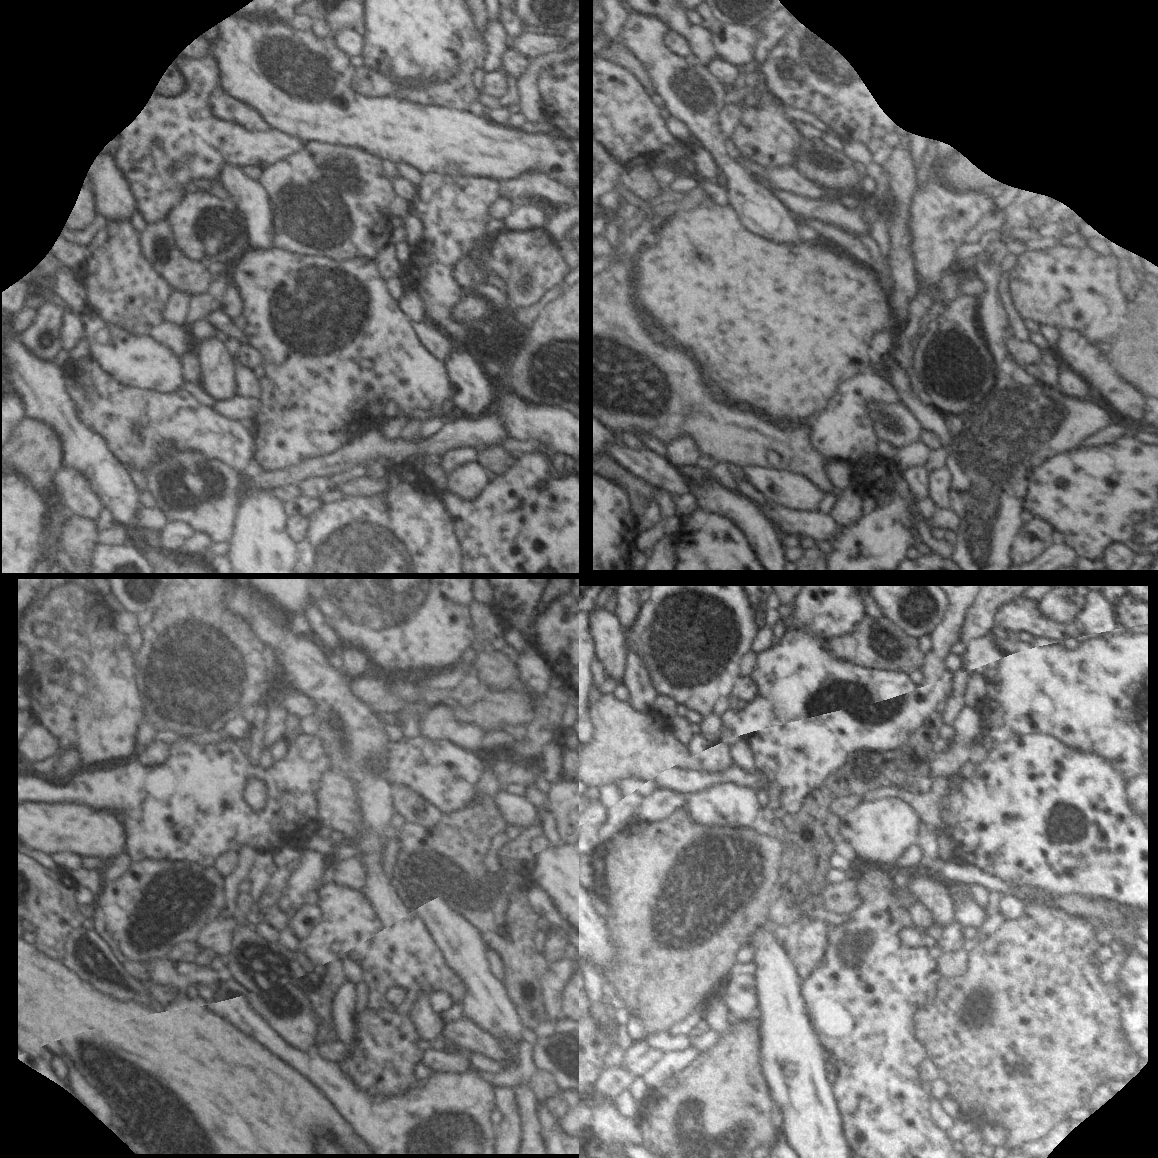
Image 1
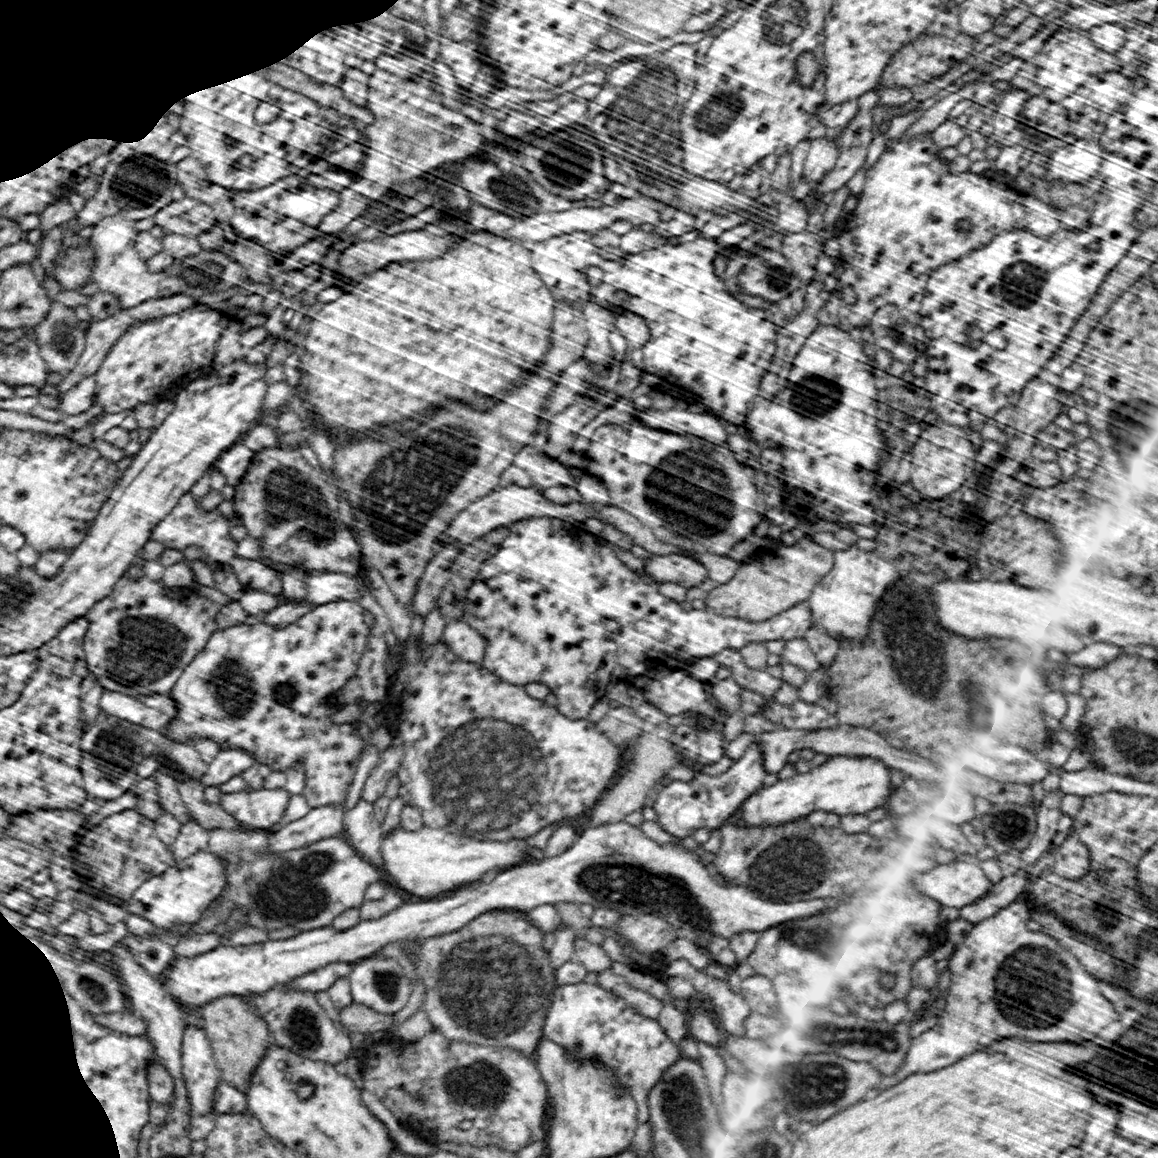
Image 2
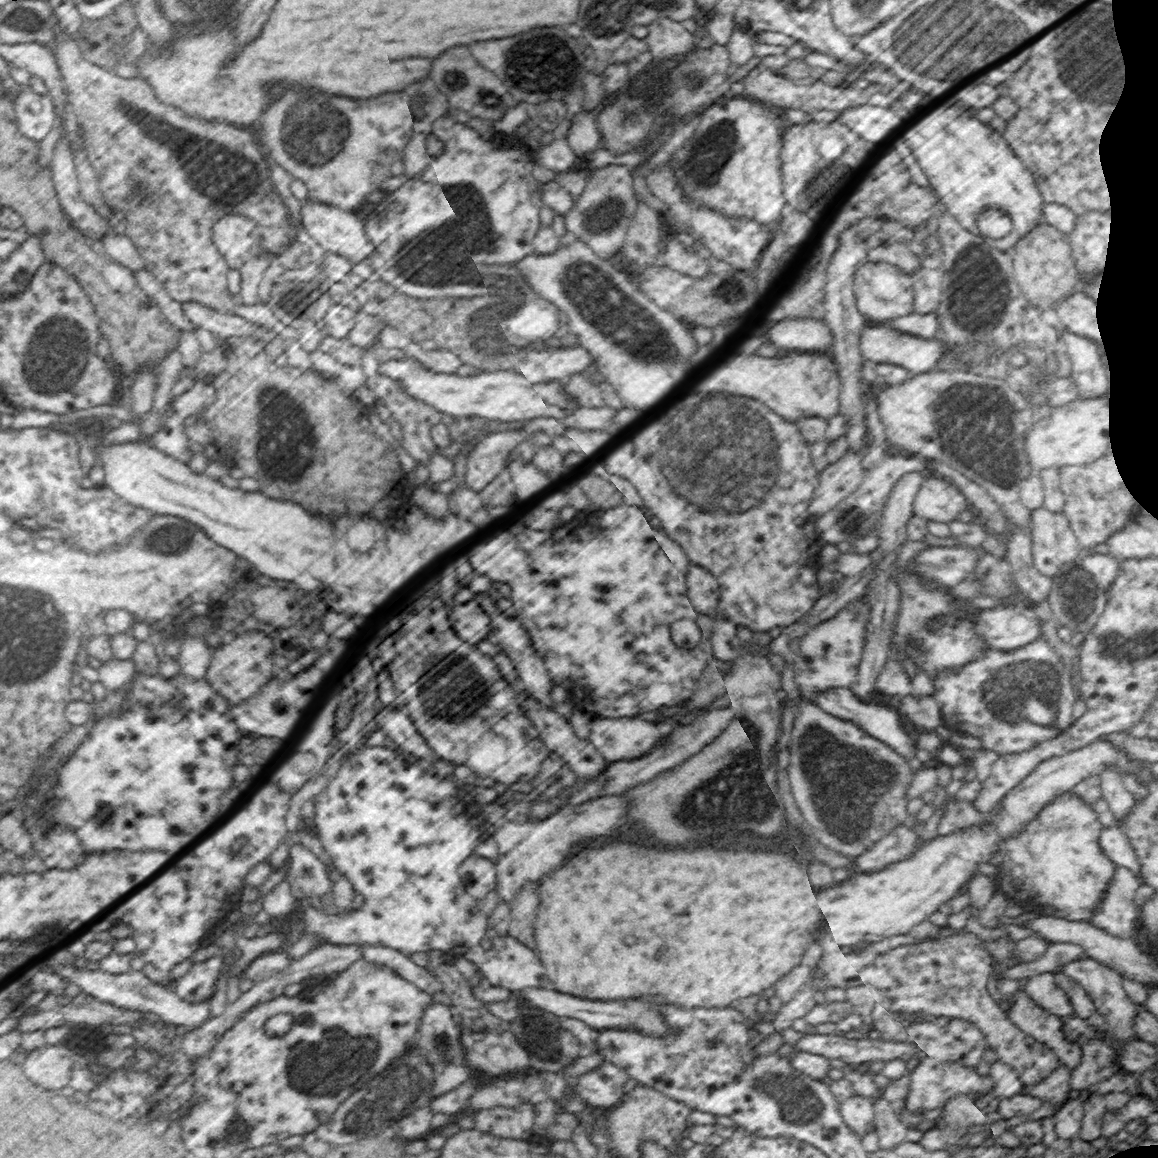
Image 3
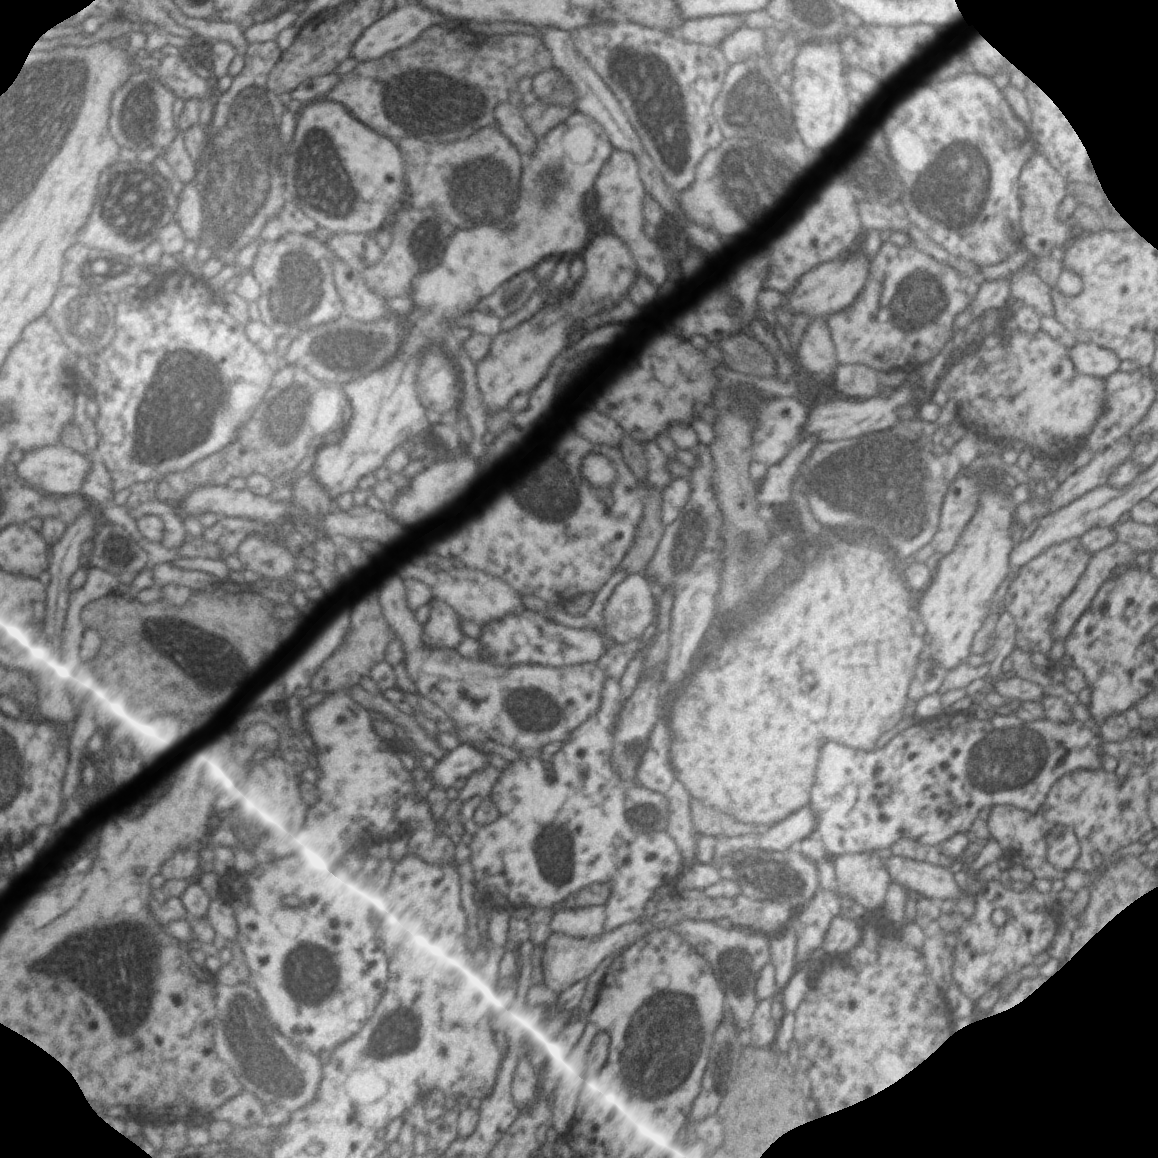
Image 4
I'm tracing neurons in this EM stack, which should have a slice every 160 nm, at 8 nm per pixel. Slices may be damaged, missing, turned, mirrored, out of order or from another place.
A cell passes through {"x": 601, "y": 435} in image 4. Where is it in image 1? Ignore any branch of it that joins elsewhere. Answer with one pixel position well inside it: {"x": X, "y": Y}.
{"x": 466, "y": 481}

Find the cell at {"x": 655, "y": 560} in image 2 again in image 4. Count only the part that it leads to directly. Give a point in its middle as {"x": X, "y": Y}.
{"x": 444, "y": 629}

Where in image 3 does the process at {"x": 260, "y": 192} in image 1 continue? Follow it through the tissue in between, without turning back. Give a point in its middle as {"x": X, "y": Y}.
{"x": 1008, "y": 628}

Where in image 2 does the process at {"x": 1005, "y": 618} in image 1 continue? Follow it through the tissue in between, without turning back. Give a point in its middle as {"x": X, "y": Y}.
{"x": 852, "y": 144}

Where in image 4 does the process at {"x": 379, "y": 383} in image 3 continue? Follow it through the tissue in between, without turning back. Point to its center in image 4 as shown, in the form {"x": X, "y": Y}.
{"x": 260, "y": 555}

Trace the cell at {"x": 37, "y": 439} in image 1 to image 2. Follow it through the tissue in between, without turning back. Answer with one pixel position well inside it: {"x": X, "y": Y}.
{"x": 238, "y": 1040}

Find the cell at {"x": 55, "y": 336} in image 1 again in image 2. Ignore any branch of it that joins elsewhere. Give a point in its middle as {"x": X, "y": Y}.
{"x": 155, "y": 956}

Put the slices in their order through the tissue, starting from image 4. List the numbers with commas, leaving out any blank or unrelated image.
4, 3, 2, 1

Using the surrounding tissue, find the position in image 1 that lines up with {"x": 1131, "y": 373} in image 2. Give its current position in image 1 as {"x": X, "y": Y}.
{"x": 1032, "y": 969}

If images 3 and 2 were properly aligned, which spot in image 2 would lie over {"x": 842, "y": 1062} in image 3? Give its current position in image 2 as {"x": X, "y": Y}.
{"x": 235, "y": 275}

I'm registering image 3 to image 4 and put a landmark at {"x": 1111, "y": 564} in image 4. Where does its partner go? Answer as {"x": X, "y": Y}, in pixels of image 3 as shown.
{"x": 976, "y": 995}

